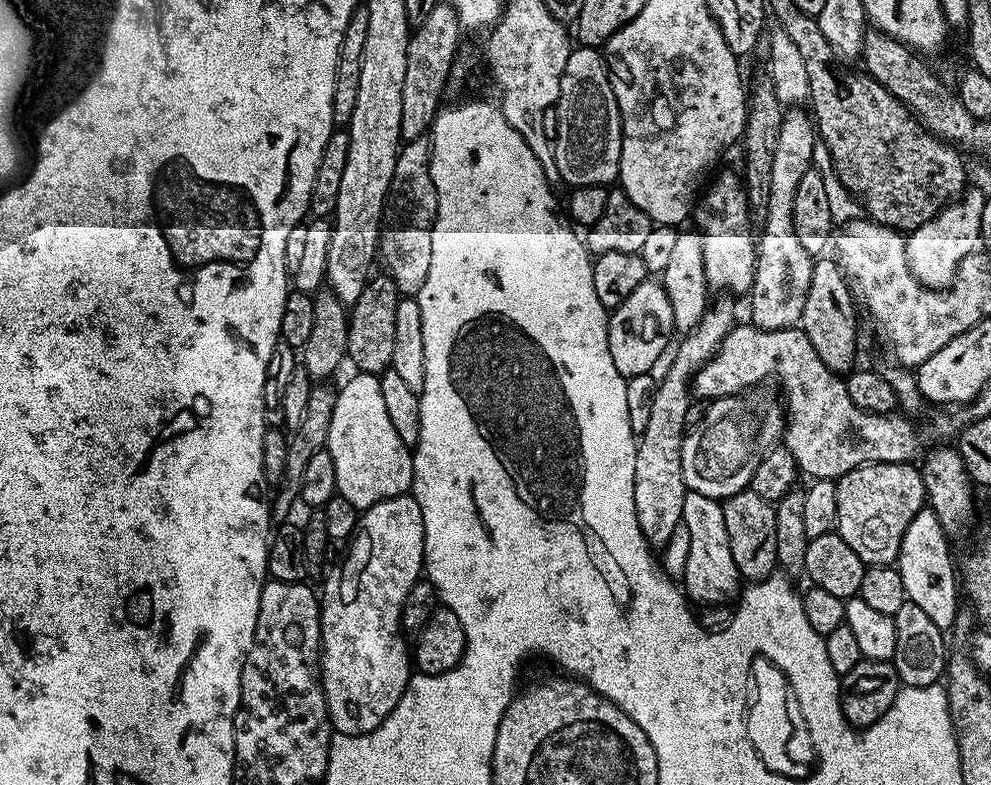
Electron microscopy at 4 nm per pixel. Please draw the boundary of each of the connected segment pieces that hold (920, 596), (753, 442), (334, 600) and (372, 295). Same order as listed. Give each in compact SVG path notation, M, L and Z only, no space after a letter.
M921 510L914 514L914 522L906 526L906 534L902 534L898 561L902 586L906 586L907 600L920 607L934 622L934 626L941 630L955 629L958 611L956 603L962 600L958 591L958 568L957 565L956 568L952 565L952 552L948 549L948 540L949 533L945 532L935 511Z
M756 394L727 396L713 400L705 417L684 437L682 446L682 478L689 492L706 494L723 501L745 491L758 470L758 462L765 451L781 443L786 416L772 400Z
M405 494L363 509L346 547L348 553L344 561L325 582L324 596L322 592L320 674L331 727L339 734L357 736L374 731L388 717L390 710L398 706L408 685L410 648L401 632L400 615L411 588L421 579L424 566L424 527L418 502L412 495Z
M381 274L381 276L373 275L363 288L362 294L350 306L348 312L347 359L350 362L352 360L357 371L380 375L391 367L394 354L395 311L399 299L400 295L396 283L393 282L391 276L387 274Z

